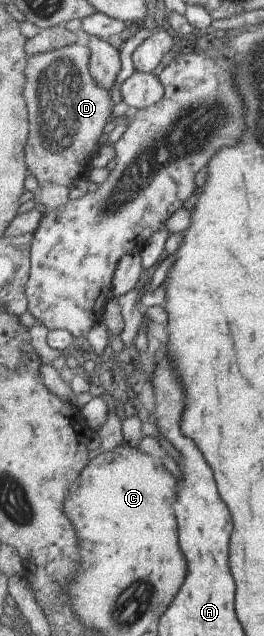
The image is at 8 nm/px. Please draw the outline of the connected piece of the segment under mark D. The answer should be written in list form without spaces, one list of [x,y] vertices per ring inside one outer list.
[[[73,44],[61,50],[37,54],[29,60],[25,100],[29,100],[31,136],[27,144],[26,163],[39,187],[46,183],[73,187],[93,169],[92,158],[106,143],[105,122],[114,113],[110,90],[97,84],[90,71],[91,48]]]

